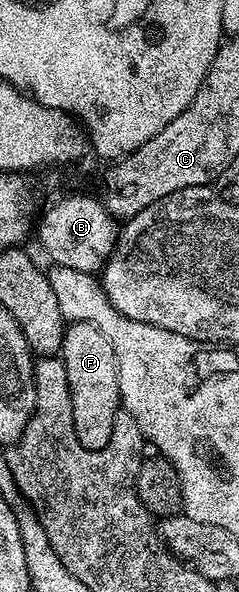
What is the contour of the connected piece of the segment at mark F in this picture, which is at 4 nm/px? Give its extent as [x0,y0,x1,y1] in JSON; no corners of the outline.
[59,322,121,450]

